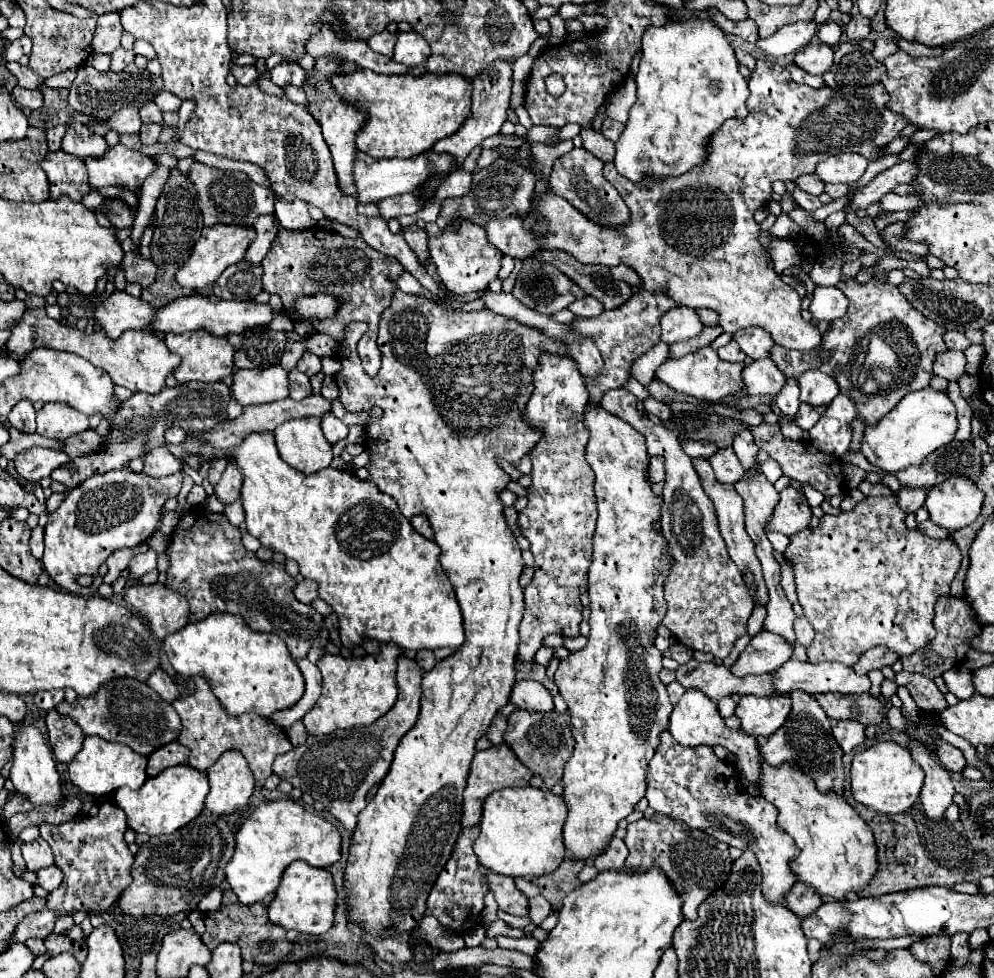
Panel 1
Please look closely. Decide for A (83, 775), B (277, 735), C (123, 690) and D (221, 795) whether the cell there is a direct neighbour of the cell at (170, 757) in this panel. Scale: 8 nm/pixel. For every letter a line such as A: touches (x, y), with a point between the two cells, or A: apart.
A: touches (146, 766)
B: touches (186, 747)
C: touches (162, 745)
D: apart

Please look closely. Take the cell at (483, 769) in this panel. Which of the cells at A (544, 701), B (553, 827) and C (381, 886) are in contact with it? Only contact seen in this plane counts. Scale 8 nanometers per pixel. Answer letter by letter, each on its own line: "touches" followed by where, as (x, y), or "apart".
A: apart
B: touches (495, 791)
C: touches (464, 789)

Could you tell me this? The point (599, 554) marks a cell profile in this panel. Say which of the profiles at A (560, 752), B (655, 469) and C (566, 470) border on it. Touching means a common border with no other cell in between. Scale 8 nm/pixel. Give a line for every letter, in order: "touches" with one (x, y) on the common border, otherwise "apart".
A: touches (573, 745)
B: touches (647, 470)
C: touches (593, 490)

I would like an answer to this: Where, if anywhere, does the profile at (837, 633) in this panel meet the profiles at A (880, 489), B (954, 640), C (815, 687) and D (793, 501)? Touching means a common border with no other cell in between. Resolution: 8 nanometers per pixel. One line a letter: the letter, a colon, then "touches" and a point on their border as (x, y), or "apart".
A: touches (879, 496)
B: touches (933, 626)
C: touches (831, 661)
D: touches (799, 531)

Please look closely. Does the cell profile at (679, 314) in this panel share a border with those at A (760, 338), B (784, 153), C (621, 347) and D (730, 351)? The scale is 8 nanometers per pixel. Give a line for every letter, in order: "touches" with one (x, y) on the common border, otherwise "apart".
A: apart
B: touches (686, 306)
C: touches (660, 318)
D: apart

